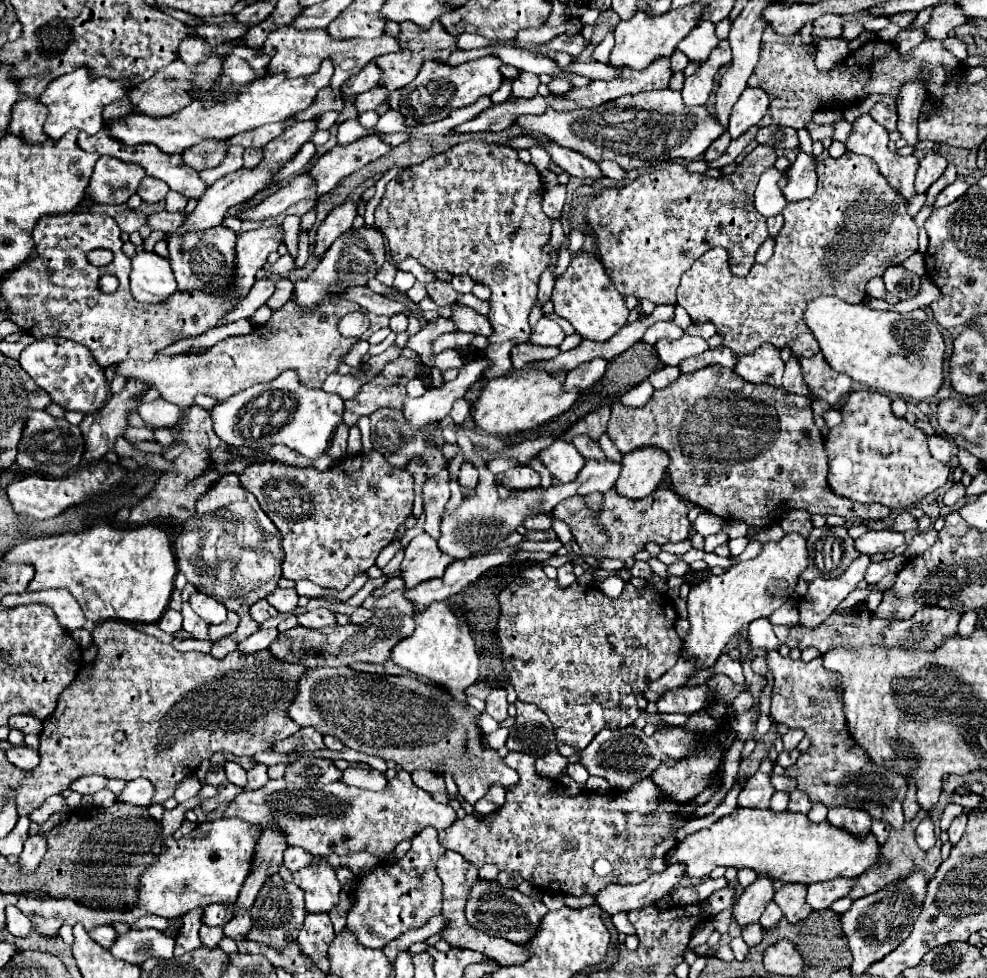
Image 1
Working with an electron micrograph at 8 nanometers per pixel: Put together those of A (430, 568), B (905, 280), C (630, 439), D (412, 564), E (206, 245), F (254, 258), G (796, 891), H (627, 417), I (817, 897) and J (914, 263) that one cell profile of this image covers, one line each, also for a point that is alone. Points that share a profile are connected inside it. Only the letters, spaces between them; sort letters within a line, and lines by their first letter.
A D
B
C H
E
F
G
I
J

